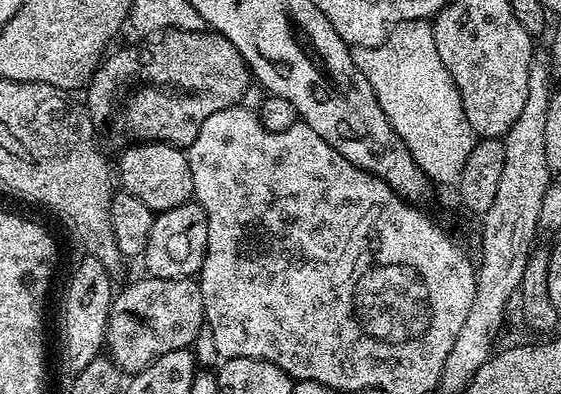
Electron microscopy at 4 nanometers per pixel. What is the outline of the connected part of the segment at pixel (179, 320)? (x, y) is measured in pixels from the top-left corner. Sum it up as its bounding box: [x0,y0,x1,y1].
[107,278,206,374]

